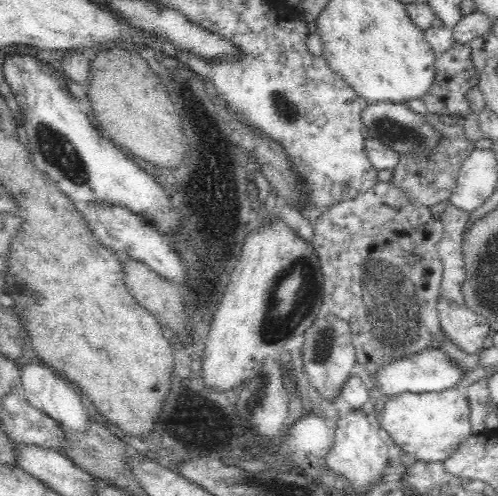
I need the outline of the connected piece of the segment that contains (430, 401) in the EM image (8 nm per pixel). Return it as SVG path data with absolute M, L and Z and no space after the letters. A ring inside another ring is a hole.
M449 388L442 392L402 392L390 397L378 415L380 428L404 453L414 459L431 464L436 460L446 460L464 443L473 430L470 423L471 410L466 392Z

